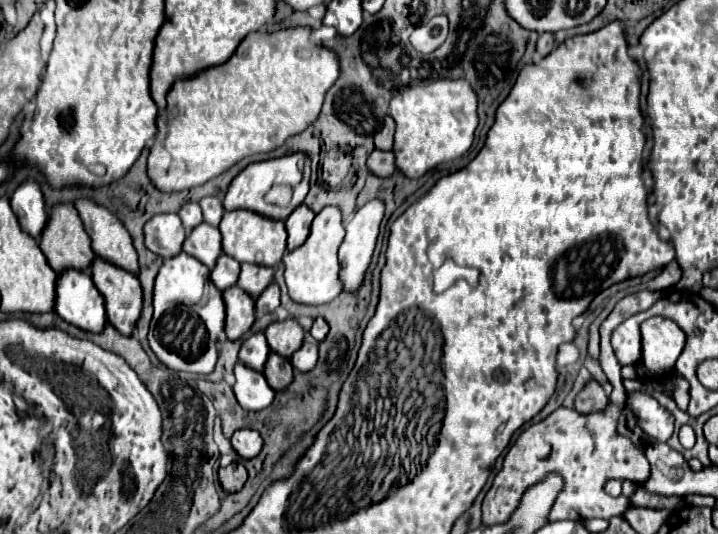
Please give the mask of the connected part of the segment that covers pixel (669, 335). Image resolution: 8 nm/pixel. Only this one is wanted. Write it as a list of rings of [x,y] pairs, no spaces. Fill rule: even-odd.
[[[652,318],[652,324],[642,326],[642,366],[652,374],[672,370],[684,346],[684,330],[668,318]]]

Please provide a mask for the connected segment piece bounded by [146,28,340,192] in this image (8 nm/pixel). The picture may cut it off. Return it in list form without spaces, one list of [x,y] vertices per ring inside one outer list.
[[[290,28],[274,34],[248,34],[222,66],[210,66],[208,70],[192,74],[192,78],[176,80],[168,92],[164,114],[158,114],[158,134],[146,162],[150,182],[154,182],[160,192],[190,190],[220,176],[238,160],[270,152],[282,146],[286,138],[306,130],[306,126],[318,118],[324,94],[340,74],[338,56],[332,50],[310,42],[310,34],[310,28]]]

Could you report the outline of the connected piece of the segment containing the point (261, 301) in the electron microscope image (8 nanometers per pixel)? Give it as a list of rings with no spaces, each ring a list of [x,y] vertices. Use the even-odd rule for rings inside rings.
[[[272,282],[272,286],[268,286],[268,290],[260,294],[260,298],[256,298],[256,312],[268,314],[274,312],[278,306],[280,306],[280,288],[276,282]]]

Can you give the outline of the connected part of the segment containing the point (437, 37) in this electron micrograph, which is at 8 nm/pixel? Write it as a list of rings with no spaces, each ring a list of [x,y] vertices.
[[[434,16],[428,24],[418,26],[410,34],[410,44],[420,54],[430,54],[446,40],[446,36],[448,36],[448,20],[446,20],[446,16]]]

